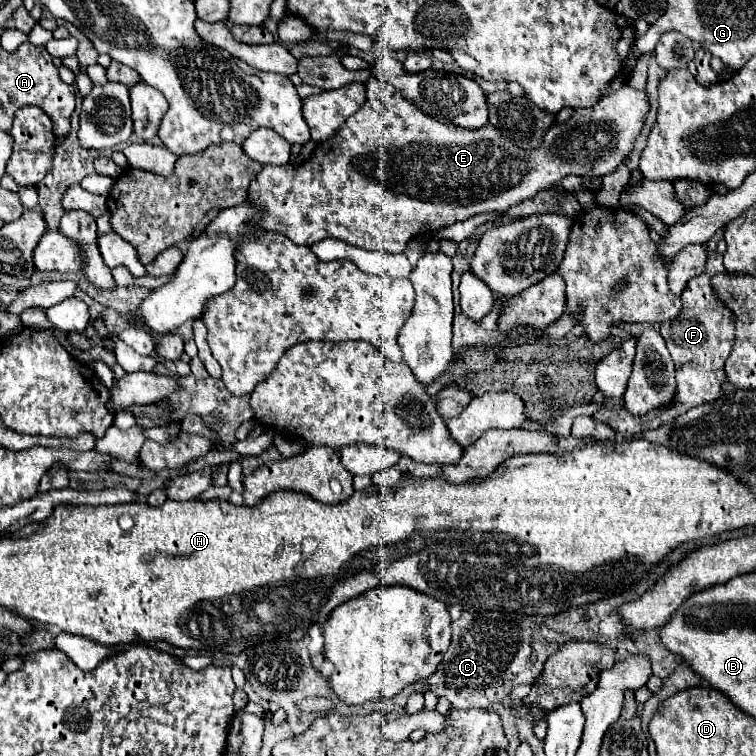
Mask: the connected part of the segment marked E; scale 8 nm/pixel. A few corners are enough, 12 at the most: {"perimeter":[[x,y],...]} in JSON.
{"perimeter":[[370,77],[366,103],[246,201],[298,245],[402,253],[566,175],[630,157],[622,81],[542,149],[436,121]]}

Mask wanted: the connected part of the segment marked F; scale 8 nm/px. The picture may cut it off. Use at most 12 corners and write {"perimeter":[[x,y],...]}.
{"perimeter":[[706,273],[690,279],[678,317],[660,325],[676,363],[676,403],[596,421],[622,439],[722,395],[736,317]]}

